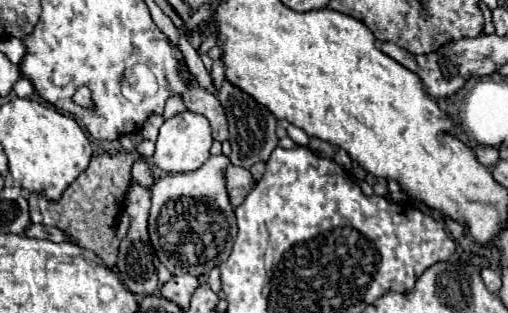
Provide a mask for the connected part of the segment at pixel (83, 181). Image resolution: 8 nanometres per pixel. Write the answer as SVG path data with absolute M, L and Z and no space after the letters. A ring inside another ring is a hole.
M137 152L93 156L89 168L79 174L79 178L65 190L59 202L47 202L37 194L29 196L31 222L55 226L67 232L75 244L93 250L97 256L105 260L107 266L113 268L117 260L117 248L119 248L117 234L115 234L115 220L123 210L127 180L131 178L131 166L135 160L137 160Z

